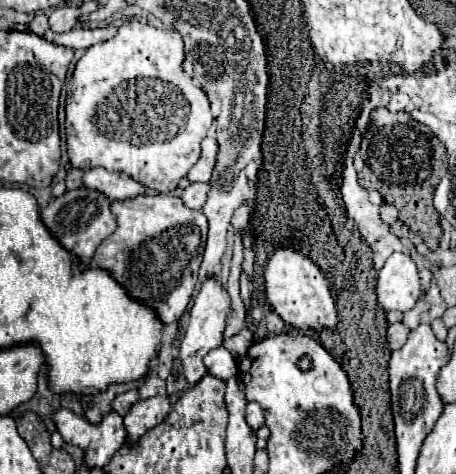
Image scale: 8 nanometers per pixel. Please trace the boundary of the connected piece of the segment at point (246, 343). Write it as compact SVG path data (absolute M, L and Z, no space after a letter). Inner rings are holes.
M244 327L236 337L228 337L224 341L224 347L234 355L234 357L244 357L244 353L248 351L248 347L252 345L252 331L248 327Z

